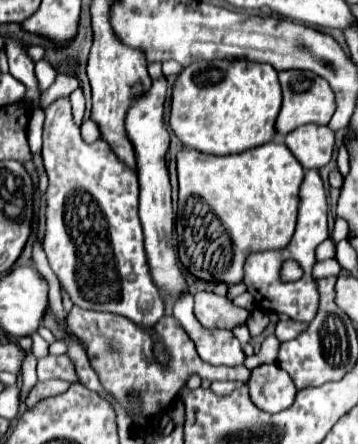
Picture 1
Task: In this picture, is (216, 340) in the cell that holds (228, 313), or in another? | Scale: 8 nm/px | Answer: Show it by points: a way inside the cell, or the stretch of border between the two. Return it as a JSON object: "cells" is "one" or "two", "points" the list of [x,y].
{"cells":"two","points":[[194,295],[194,316],[197,318],[197,321],[199,321],[199,323],[201,323],[203,327],[206,327],[210,330],[232,330]]}

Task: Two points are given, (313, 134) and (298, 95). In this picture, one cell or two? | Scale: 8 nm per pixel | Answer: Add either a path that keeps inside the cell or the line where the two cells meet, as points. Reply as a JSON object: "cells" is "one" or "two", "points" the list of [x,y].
{"cells":"two","points":[[281,138],[282,136],[285,136],[287,133],[293,132],[295,129],[301,128],[303,125],[306,124],[328,125]]}

